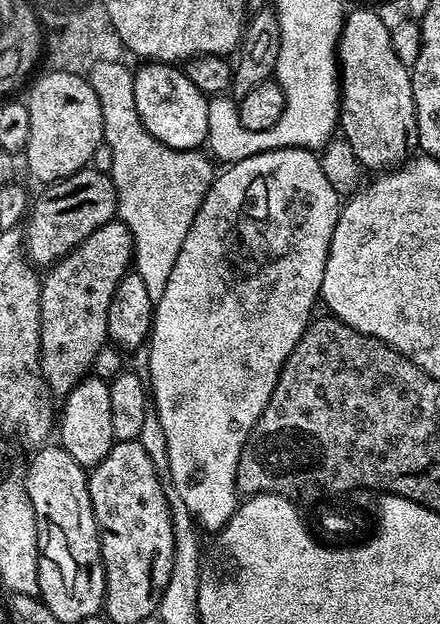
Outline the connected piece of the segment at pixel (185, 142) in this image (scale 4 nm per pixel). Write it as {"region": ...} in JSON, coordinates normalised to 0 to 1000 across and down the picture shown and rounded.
{"region":[[[339,98],[320,106],[305,117],[305,165],[332,210],[389,239],[452,240],[473,223],[475,157],[398,103]]]}

